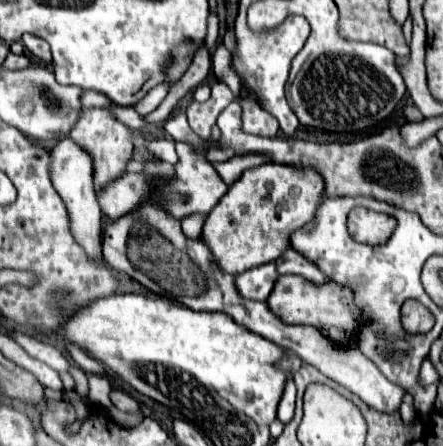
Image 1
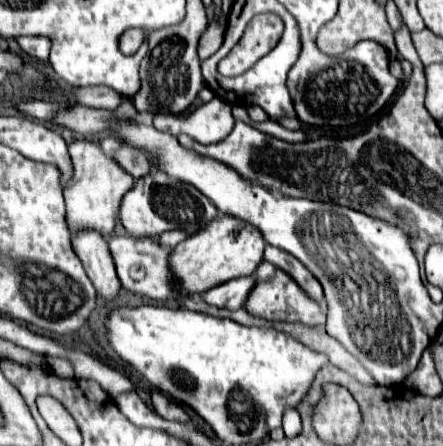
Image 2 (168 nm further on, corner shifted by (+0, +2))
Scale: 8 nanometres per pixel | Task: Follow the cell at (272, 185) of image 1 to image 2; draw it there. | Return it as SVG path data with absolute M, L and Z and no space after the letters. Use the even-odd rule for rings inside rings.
M221 214L213 218L205 228L201 228L195 236L175 246L175 252L171 256L173 258L171 268L183 292L203 294L207 288L219 286L221 282L239 276L253 276L263 260L263 250L265 250L265 240L255 226L243 222L241 218Z

